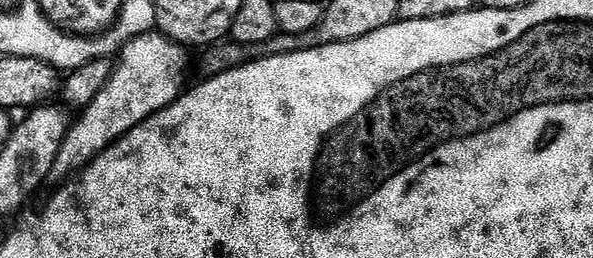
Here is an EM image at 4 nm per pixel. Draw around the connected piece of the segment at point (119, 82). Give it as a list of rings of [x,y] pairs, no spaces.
[[[153,29],[127,40],[123,47],[120,64],[117,62],[113,66],[112,75],[104,88],[96,94],[94,101],[90,101],[88,107],[79,112],[80,120],[77,123],[75,120],[68,128],[56,163],[52,166],[52,175],[60,178],[60,181],[83,171],[126,133],[145,123],[163,107],[176,102],[185,90],[184,74],[188,71],[189,52],[184,44],[176,43]]]

